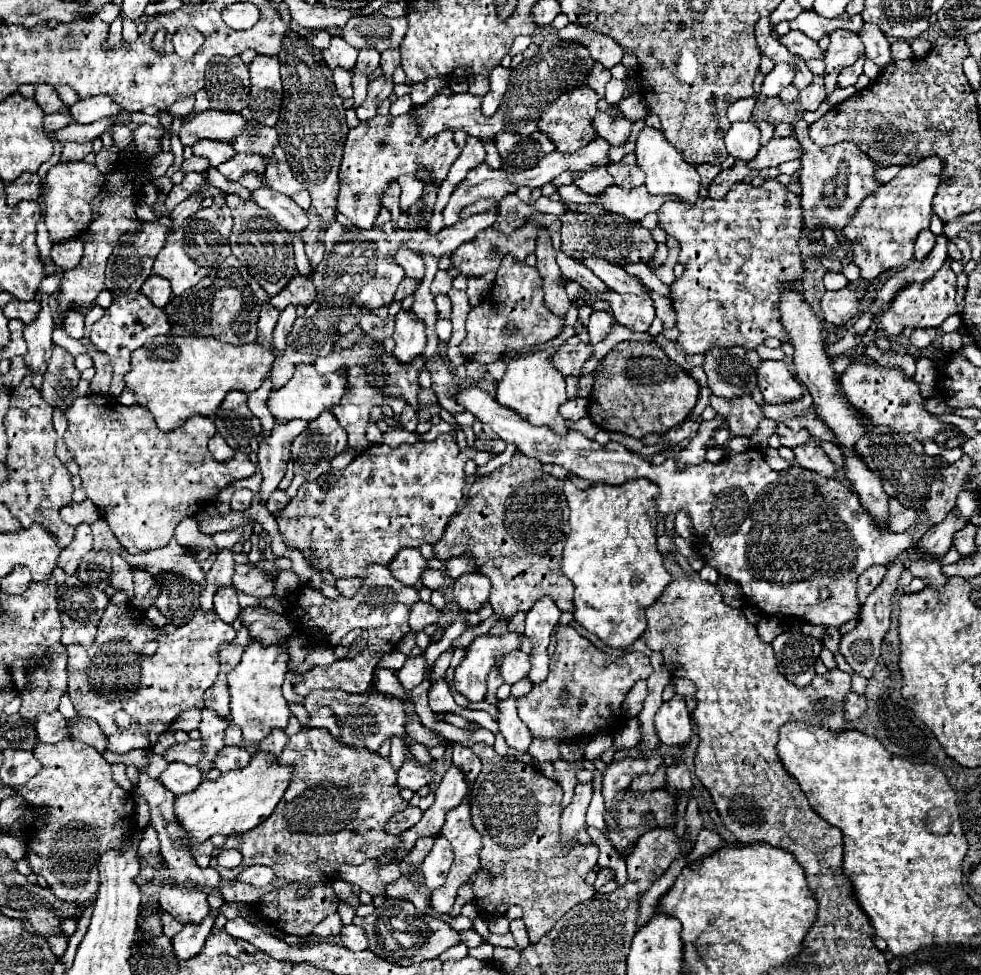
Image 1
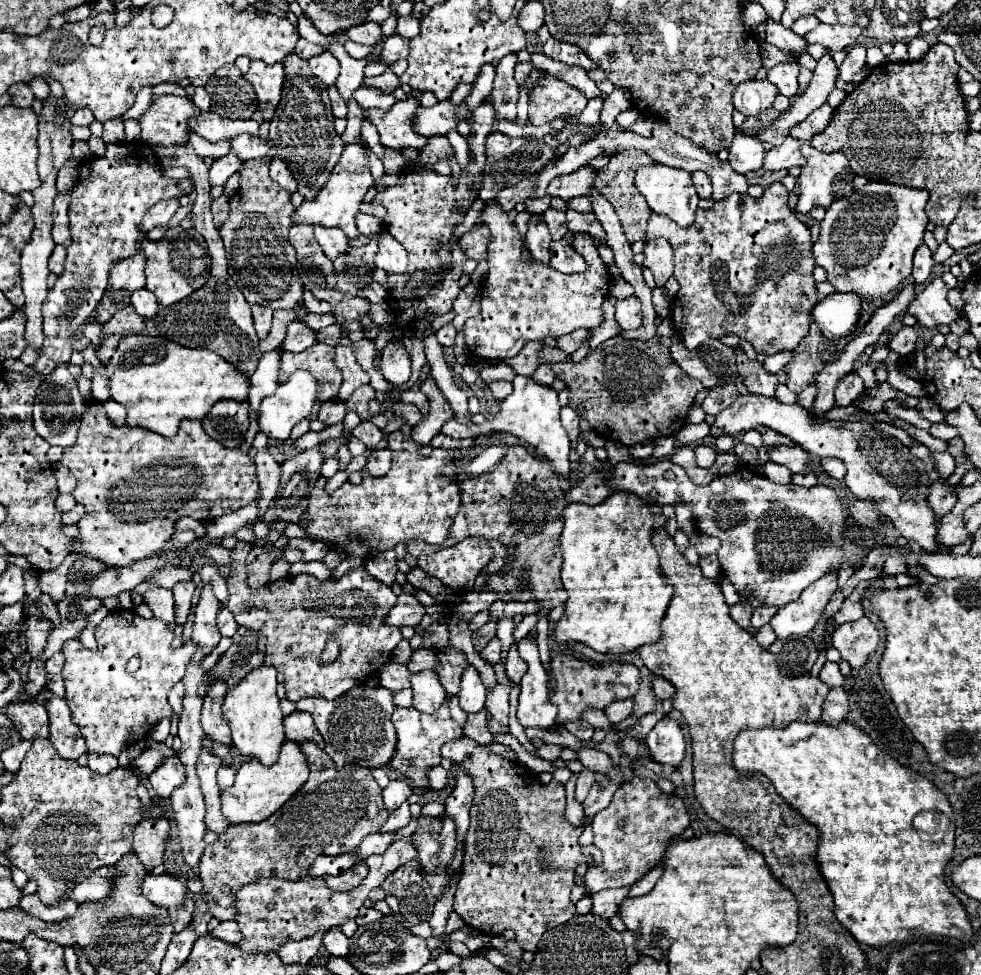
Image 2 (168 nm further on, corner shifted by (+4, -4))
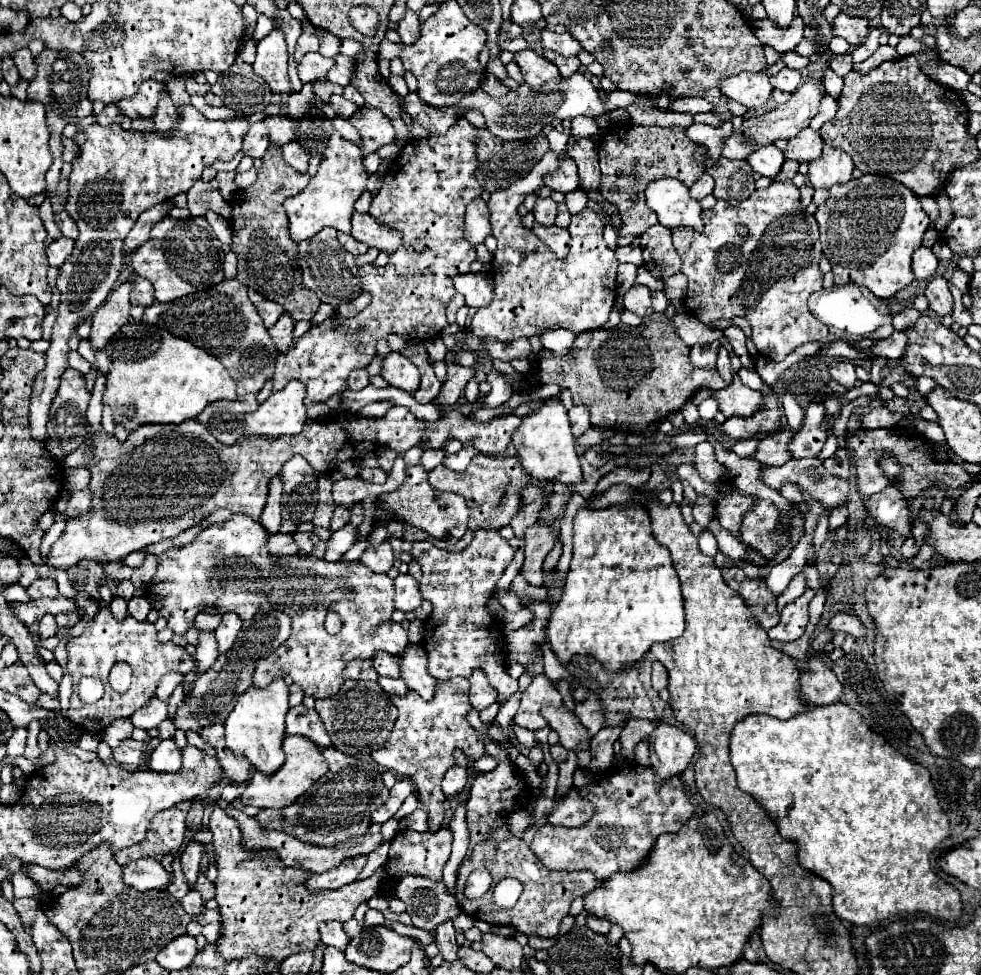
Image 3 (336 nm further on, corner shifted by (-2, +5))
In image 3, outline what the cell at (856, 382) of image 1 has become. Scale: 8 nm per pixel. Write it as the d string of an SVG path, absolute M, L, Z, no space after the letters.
M844 360L844 362L836 362L832 368L830 368L830 376L842 384L844 388L852 388L856 384L856 372L854 372L854 364L850 360Z

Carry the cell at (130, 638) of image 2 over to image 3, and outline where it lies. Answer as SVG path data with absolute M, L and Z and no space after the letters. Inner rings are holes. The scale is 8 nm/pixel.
M102 606L100 612L96 614L94 622L90 624L90 630L82 632L76 638L70 638L66 642L66 648L68 648L68 670L70 670L72 682L74 682L74 692L70 698L68 716L76 726L80 726L86 732L94 732L94 734L102 734L104 728L110 726L110 722L114 722L118 718L130 718L148 700L156 698L156 686L158 686L162 676L166 676L170 672L188 674L194 668L192 656L184 648L176 646L174 642L166 642L166 644L158 642L158 632L156 632L152 622L148 622L148 620L140 622L132 616L126 616L124 620L116 620L108 606ZM120 660L128 662L134 670L132 686L124 694L114 692L108 684L110 668L112 668L112 664L116 664ZM84 676L100 678L104 682L104 696L94 704L84 704L78 698L78 692L76 692L78 682Z

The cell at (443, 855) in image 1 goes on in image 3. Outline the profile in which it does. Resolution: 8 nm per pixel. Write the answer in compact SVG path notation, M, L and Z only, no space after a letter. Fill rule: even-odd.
M452 678L448 682L438 682L436 692L448 692L448 698L436 696L426 702L416 692L408 692L404 696L392 696L394 706L398 708L398 720L394 730L386 742L388 758L382 758L382 748L372 752L372 758L386 770L396 772L398 776L406 776L416 784L418 798L426 802L428 810L428 830L436 832L444 822L444 794L440 790L442 776L450 766L454 766L452 750L462 748L468 758L480 758L484 754L484 746L476 734L476 730L466 722L466 714L472 708L468 702L468 680ZM432 800L432 802L428 802Z

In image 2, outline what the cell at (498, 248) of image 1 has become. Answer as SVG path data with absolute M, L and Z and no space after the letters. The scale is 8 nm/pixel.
M472 227L468 233L462 235L460 239L460 247L462 251L466 253L468 259L474 259L474 261L484 261L486 259L486 245L488 245L488 229L486 227Z

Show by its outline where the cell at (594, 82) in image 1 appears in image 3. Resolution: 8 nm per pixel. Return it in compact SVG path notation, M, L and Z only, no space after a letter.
M544 50L542 56L548 58L548 60L552 60L552 64L558 66L562 78L570 78L570 76L576 74L578 68L580 68L580 60L578 60L578 58L566 58L566 56L556 54L556 52L552 52L552 50Z

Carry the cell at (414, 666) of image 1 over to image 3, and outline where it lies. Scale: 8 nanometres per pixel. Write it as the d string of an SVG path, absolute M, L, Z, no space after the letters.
M376 654L372 658L372 662L374 662L374 668L378 670L380 676L400 678L400 662L402 662L400 656L394 656L394 654Z

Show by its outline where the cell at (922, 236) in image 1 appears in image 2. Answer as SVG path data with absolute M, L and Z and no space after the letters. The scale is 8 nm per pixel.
M926 245L918 247L916 249L916 255L914 255L914 271L912 271L912 281L914 283L924 283L928 277L930 277L930 271L934 267L934 259L932 259L932 253Z

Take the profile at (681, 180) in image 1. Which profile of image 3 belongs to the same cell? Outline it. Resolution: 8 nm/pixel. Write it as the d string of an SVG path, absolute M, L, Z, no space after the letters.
M676 178L652 180L646 186L646 204L658 214L658 222L666 228L690 226L702 230L700 202L690 196L688 186Z

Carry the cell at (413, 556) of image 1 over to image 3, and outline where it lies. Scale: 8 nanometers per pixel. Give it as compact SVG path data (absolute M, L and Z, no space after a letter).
M382 542L380 546L368 548L360 562L364 562L372 572L388 572L394 566L394 552L390 542Z

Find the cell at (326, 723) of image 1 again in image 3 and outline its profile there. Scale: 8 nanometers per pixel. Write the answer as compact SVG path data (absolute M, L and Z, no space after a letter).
M304 704L288 710L288 714L286 714L286 734L304 736L318 746L330 746L330 738L324 730L324 724L320 722L320 716L316 714L316 710L306 708Z

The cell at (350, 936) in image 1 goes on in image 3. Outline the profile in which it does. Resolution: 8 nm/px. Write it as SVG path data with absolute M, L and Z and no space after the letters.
M326 922L324 926L320 926L320 936L322 936L322 942L326 946L334 946L342 952L346 950L346 946L350 942L348 934L342 928L342 922Z

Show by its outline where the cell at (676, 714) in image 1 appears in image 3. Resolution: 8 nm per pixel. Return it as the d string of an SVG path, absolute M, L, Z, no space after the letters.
M658 722L656 730L650 734L650 750L654 754L654 758L650 758L652 768L660 778L670 778L686 770L694 756L696 742L684 730L668 722Z

